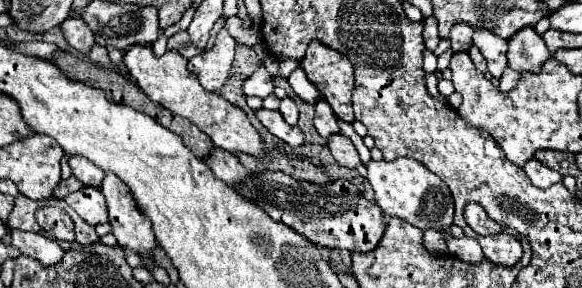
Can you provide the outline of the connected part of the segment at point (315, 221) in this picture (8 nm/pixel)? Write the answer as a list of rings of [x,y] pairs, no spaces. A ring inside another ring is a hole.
[[[279,171],[255,173],[247,183],[237,189],[243,197],[261,205],[269,217],[289,225],[291,229],[305,235],[311,243],[329,249],[347,249],[369,253],[381,241],[387,227],[381,207],[369,203],[361,191],[349,181],[335,181],[331,185],[319,187],[305,181],[295,181],[293,177]]]

